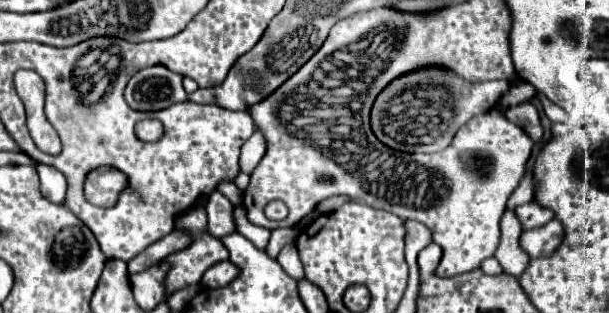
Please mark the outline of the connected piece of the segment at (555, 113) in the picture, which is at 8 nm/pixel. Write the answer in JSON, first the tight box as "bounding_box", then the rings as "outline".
{"bounding_box":[537,94,567,122],"outline":[[[537,94],[539,96],[539,100],[543,102],[543,110],[545,110],[545,114],[551,118],[551,122],[565,122],[567,120],[567,114],[559,108],[559,106],[555,106],[555,104],[551,104],[547,98],[543,98],[541,94]]]}

